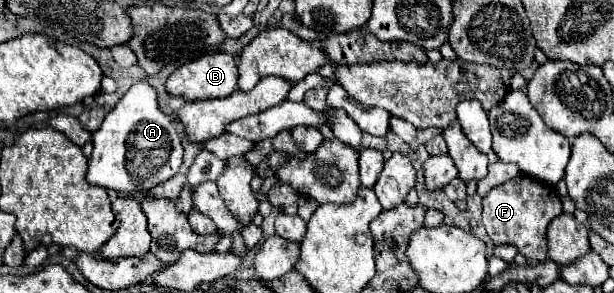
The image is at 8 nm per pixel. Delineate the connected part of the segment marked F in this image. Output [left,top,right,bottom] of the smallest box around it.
[482,175,562,261]

